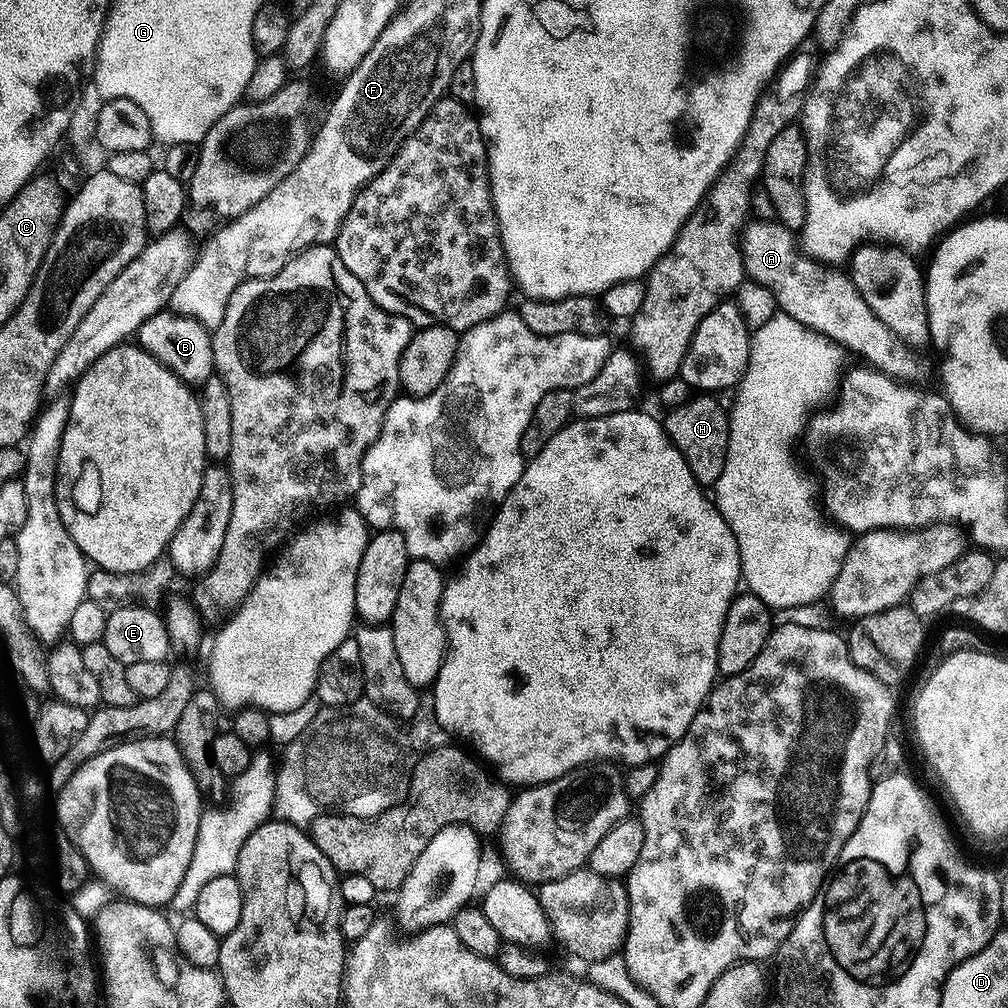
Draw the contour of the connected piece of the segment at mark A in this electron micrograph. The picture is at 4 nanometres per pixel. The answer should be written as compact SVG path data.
M753 219L745 223L738 237L747 279L766 286L774 294L776 306L790 318L802 322L816 332L829 336L838 346L844 344L865 356L878 372L901 382L916 382L920 376L920 360L915 351L904 344L866 306L862 294L854 286L851 275L837 267L821 264L798 250L794 234L776 220Z

